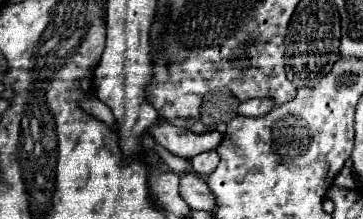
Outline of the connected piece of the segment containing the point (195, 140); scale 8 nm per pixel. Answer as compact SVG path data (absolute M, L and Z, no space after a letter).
M161 122L149 128L149 134L155 138L157 144L167 148L171 154L191 160L193 156L201 152L215 150L221 142L221 132L205 132L205 134L195 134L183 126L175 126L169 122Z

